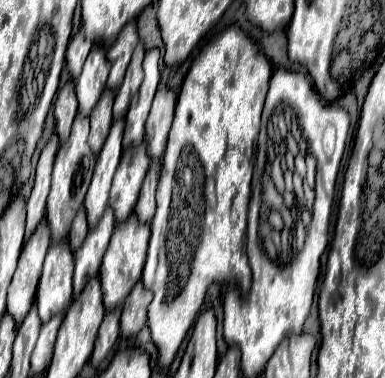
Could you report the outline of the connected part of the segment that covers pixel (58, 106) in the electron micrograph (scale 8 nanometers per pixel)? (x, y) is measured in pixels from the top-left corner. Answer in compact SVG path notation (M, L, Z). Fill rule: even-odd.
M70 79L58 93L56 103L54 103L54 115L56 115L56 133L60 137L60 143L64 143L70 135L72 121L78 113L78 101L74 93L74 81Z

